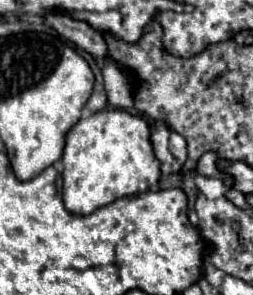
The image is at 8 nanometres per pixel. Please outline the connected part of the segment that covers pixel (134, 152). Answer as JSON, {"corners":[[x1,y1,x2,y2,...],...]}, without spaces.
{"corners":[[104,109,90,115,88,119,80,119,66,135,62,165,62,199,66,209,74,215,90,215,98,207,104,207,120,197,152,191,160,181,160,163,152,151,148,123,142,117,130,115,122,109]]}

